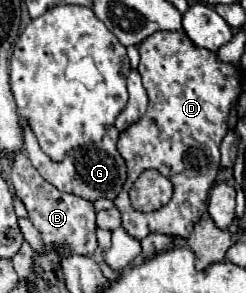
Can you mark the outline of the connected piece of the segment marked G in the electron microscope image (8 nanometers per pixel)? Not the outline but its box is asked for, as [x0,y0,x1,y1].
[19,118,127,202]

